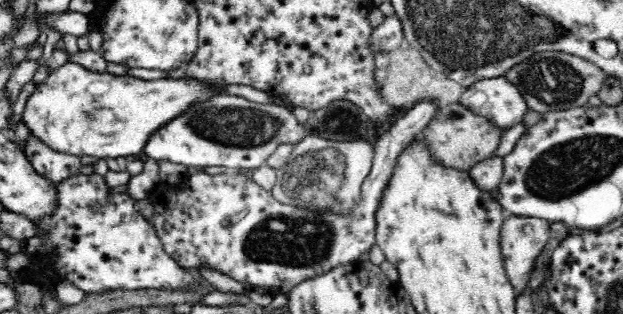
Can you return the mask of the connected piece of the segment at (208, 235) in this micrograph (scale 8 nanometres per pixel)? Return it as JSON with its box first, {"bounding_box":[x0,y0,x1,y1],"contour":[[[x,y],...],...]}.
{"bounding_box":[147,100,442,295],"contour":[[[425,100],[407,109],[407,114],[399,118],[389,131],[377,135],[374,143],[372,170],[362,183],[362,199],[355,203],[351,210],[341,213],[313,211],[289,203],[279,202],[272,193],[257,185],[249,173],[241,171],[221,172],[219,170],[199,170],[190,174],[181,185],[171,184],[163,192],[163,184],[157,184],[147,196],[153,204],[153,215],[148,221],[158,234],[159,241],[167,255],[179,266],[201,268],[209,266],[229,278],[242,282],[246,286],[264,286],[273,295],[287,295],[299,282],[315,275],[323,274],[335,266],[355,262],[361,254],[368,252],[376,244],[375,212],[379,208],[383,192],[388,186],[392,172],[395,171],[397,158],[419,136],[423,128],[429,125],[442,104],[439,100]]]}

